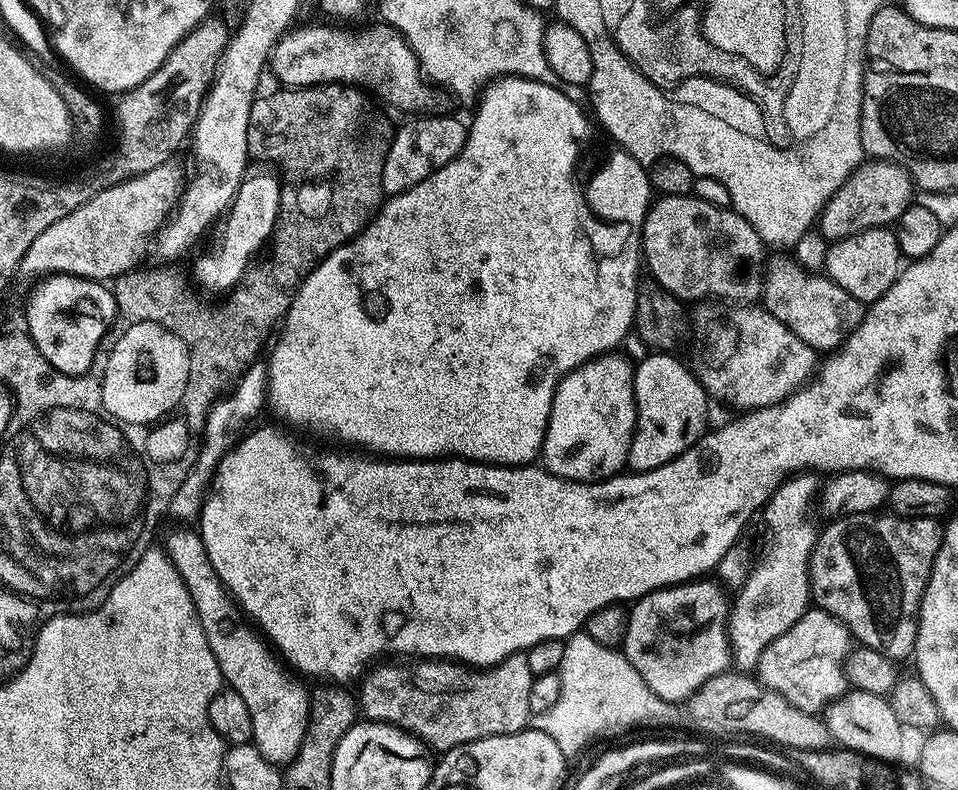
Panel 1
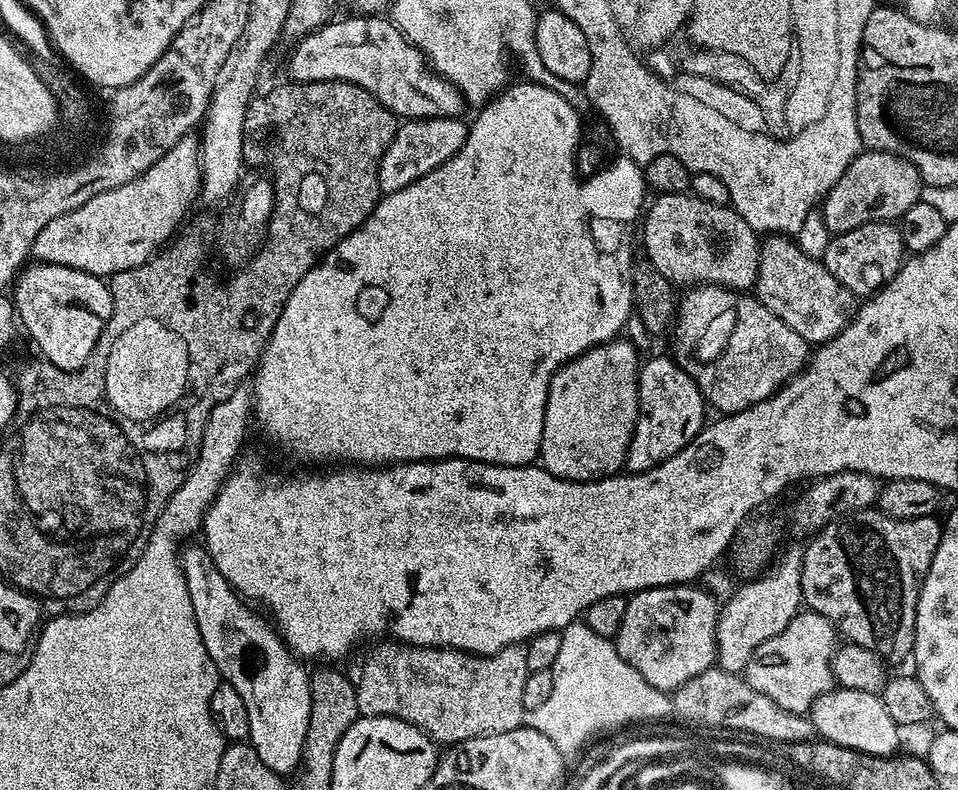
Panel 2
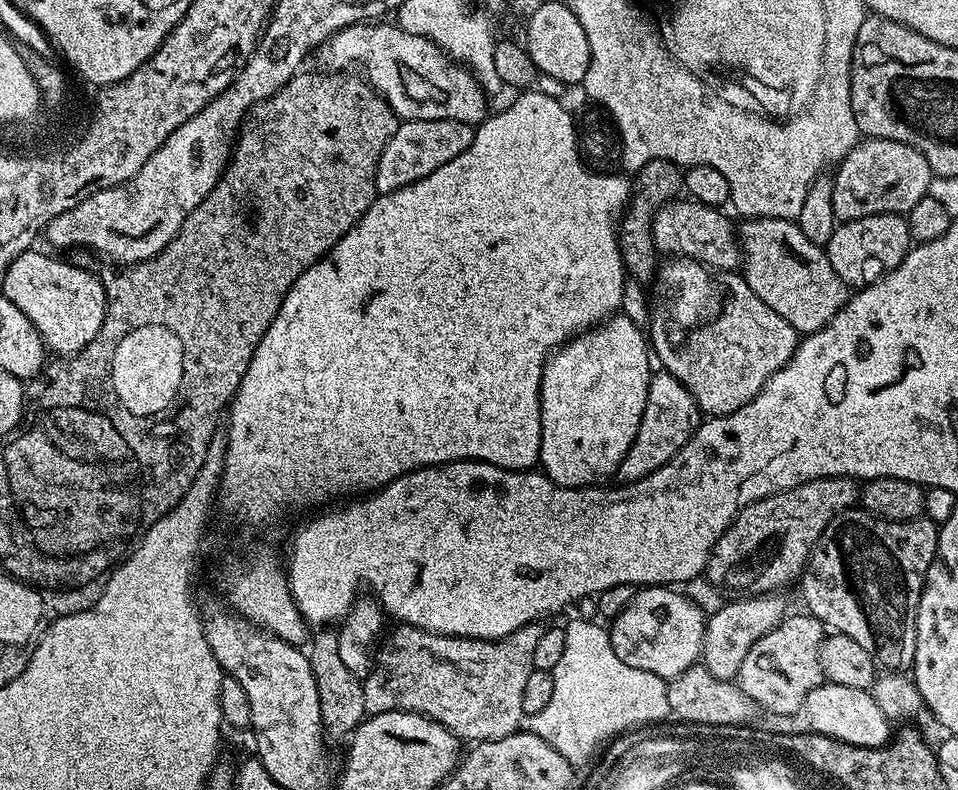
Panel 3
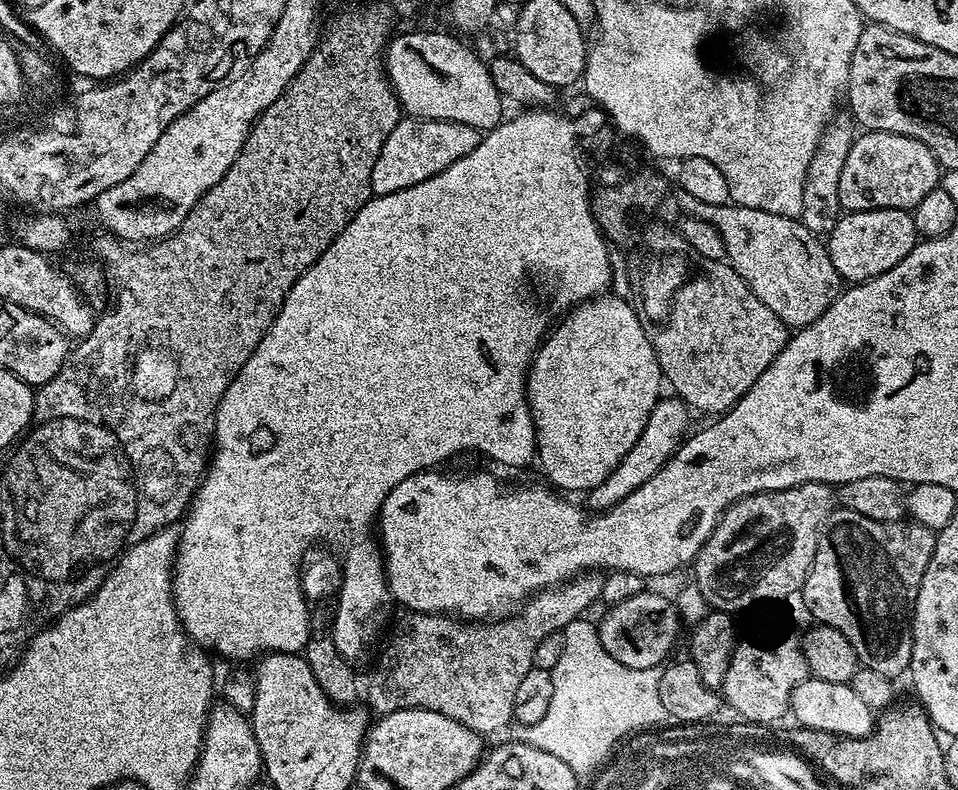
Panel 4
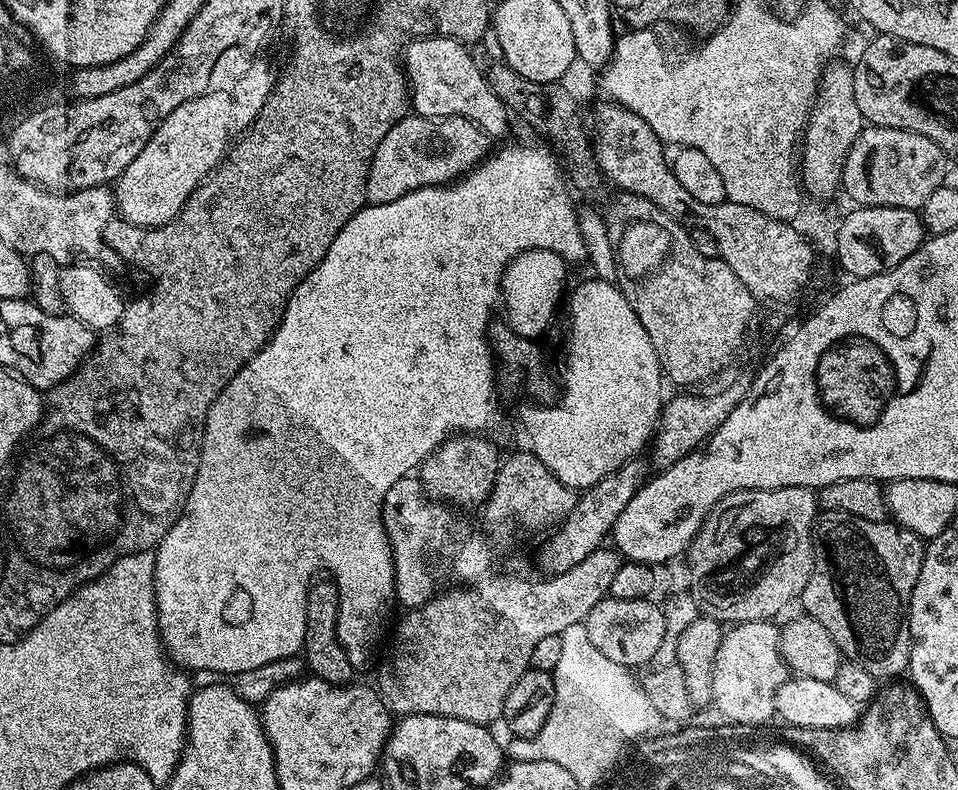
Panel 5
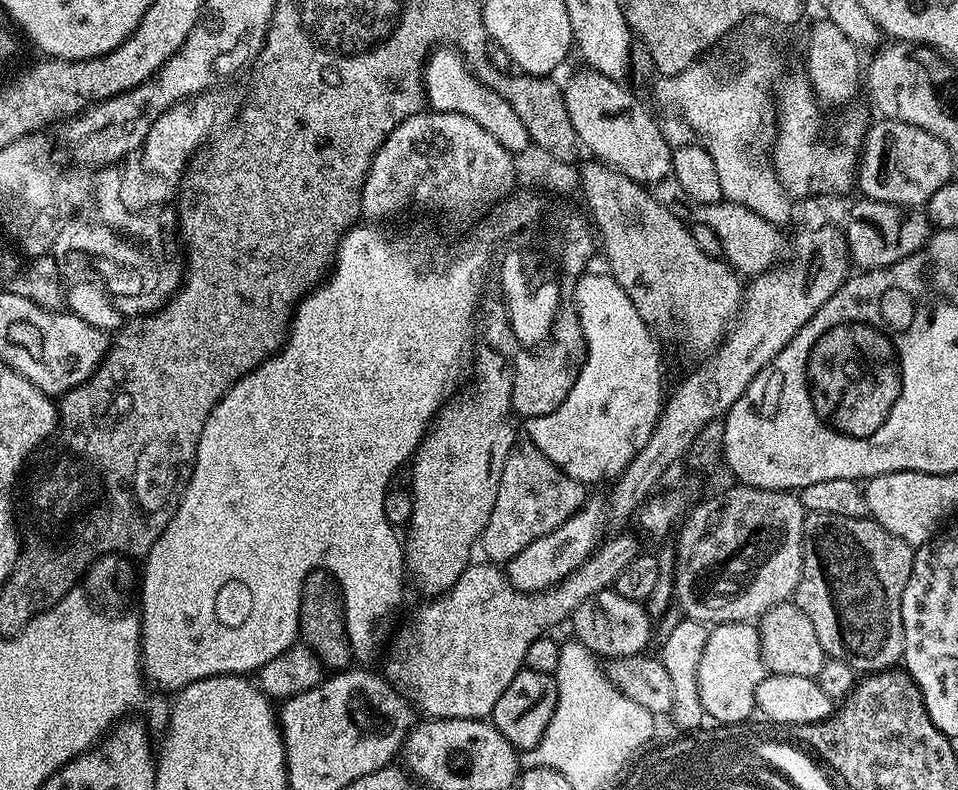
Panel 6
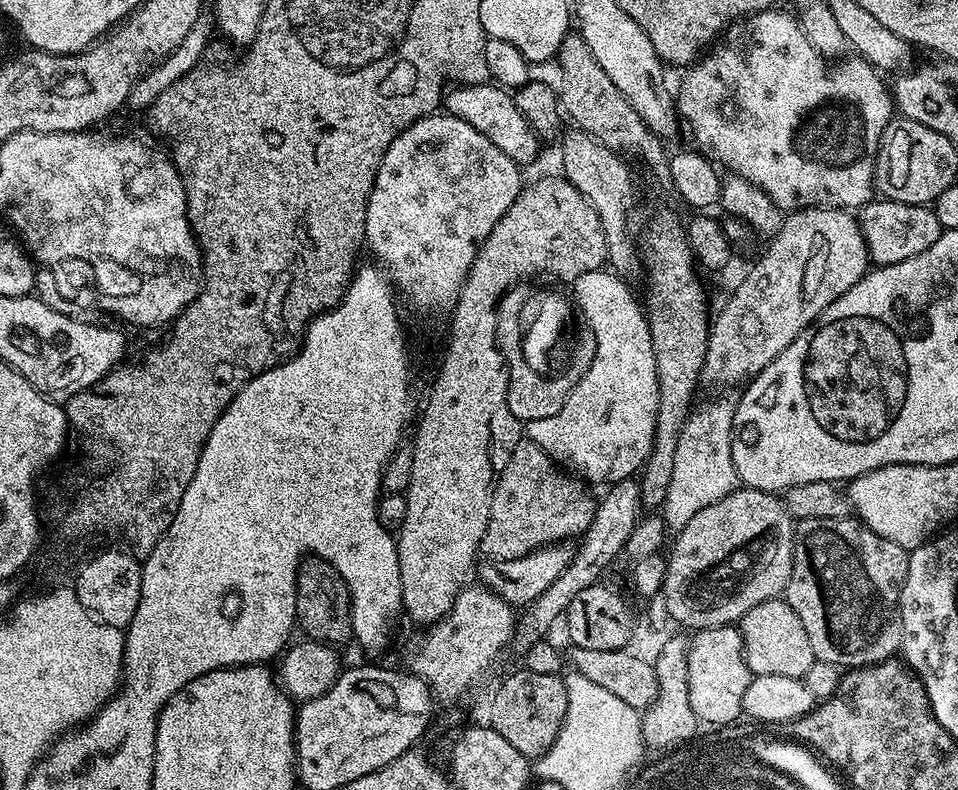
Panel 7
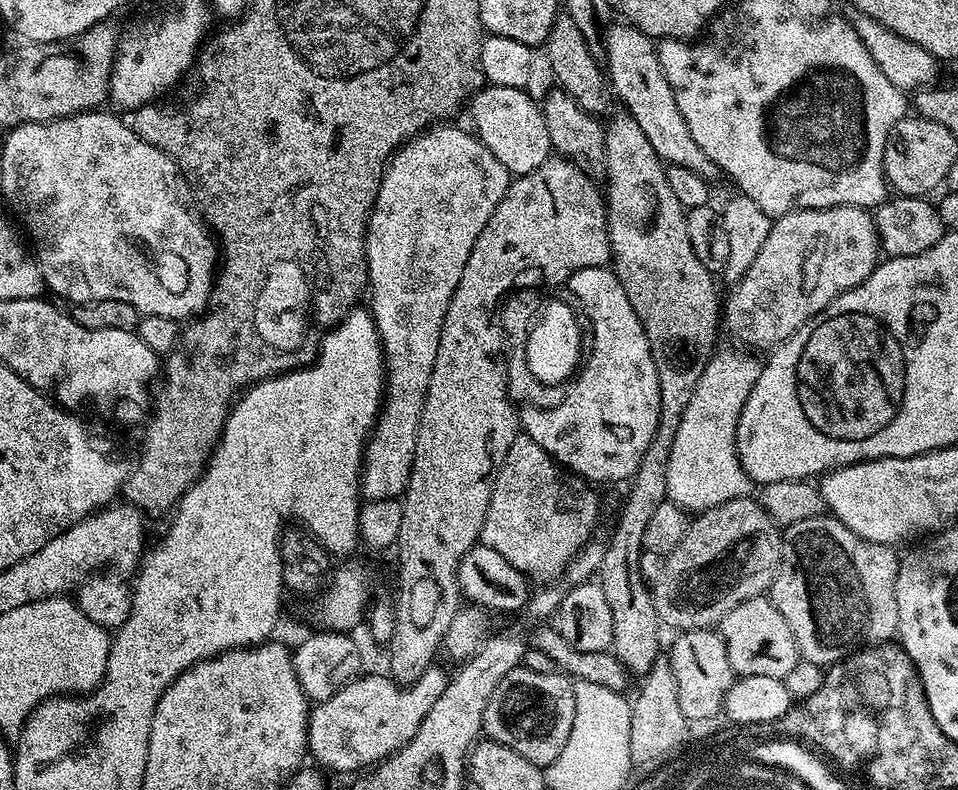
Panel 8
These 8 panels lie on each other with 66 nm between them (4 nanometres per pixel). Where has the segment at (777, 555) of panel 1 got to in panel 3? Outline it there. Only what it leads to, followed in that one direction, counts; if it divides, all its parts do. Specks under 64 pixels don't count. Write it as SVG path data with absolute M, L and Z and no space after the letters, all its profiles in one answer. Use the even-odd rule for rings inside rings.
M765 592L762 596L732 598L704 621L704 641L700 655L702 663L714 678L735 681L740 674L740 663L748 648L763 632L780 625L786 615L783 595Z

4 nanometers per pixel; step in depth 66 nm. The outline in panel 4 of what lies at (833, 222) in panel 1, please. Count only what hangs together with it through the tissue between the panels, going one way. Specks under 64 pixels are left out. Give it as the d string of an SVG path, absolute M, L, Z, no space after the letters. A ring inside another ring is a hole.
M865 131L857 135L852 142L849 154L846 156L846 163L842 166L841 181L838 182L839 202L841 209L846 212L861 212L870 209L906 209L911 211L916 208L918 202L922 202L926 198L926 194L930 194L930 190L939 187L942 169L937 159L934 158L933 152L925 143L919 142L916 138L907 138L906 135L890 134L888 131Z

